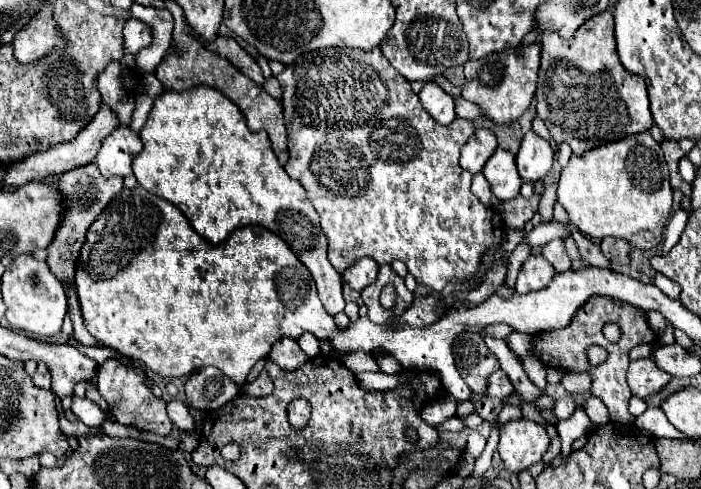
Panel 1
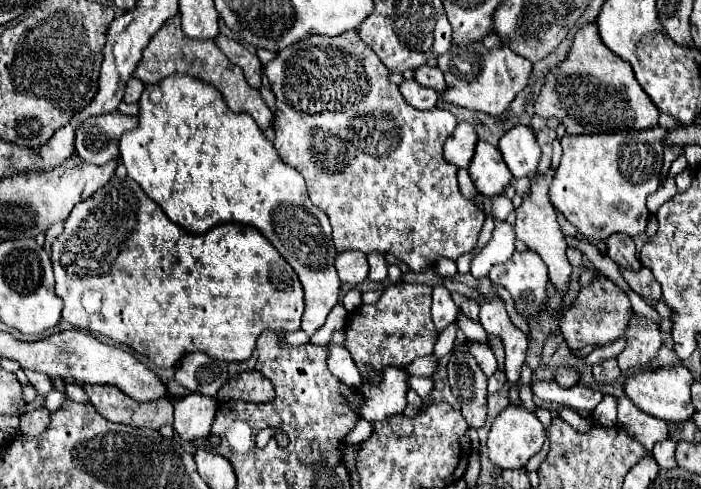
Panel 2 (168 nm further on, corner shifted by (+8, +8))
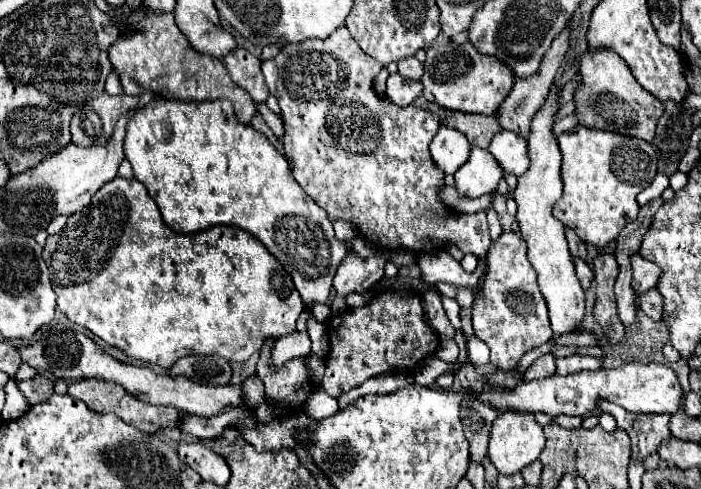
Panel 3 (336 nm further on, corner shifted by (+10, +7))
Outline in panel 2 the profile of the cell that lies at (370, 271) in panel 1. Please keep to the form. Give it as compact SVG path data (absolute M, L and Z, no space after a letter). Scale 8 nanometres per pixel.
M343 252L335 258L335 268L341 282L347 284L361 284L367 278L369 266L367 256L363 252Z

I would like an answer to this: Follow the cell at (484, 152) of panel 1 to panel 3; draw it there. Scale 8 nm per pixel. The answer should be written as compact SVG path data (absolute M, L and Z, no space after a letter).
M441 125L429 145L429 151L431 151L433 163L445 175L453 175L467 161L471 145L463 133Z

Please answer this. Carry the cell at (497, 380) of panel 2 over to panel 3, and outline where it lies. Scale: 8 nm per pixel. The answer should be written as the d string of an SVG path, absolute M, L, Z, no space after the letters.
M503 231L487 251L487 275L471 307L475 337L491 349L491 363L497 369L513 371L523 353L547 343L553 333L545 297L537 285L537 271L527 261L527 245L519 231Z

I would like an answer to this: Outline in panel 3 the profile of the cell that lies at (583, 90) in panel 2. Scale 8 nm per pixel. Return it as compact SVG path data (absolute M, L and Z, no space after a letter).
M601 49L599 53L585 53L579 67L583 75L583 85L575 91L575 111L579 115L579 123L591 129L613 131L637 139L651 141L655 137L657 119L663 115L663 103L655 97L649 97L637 79L629 73L629 67L617 53L611 49Z

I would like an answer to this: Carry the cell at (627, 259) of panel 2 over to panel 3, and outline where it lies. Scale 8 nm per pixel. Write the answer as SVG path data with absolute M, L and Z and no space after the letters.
M637 253L637 255L633 255L633 259L631 259L631 269L633 269L631 287L633 287L635 295L647 293L649 289L657 287L657 281L661 279L661 269L659 269L655 263L645 261L645 259Z

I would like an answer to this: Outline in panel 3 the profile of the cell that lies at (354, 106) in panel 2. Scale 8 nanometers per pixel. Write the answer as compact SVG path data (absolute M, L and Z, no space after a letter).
M339 27L327 39L303 41L303 55L299 55L299 45L281 49L275 63L277 101L285 117L283 145L285 153L293 159L293 177L305 193L327 211L331 221L343 219L353 223L359 233L377 247L431 253L445 243L455 243L463 253L477 257L487 255L491 237L485 211L475 215L455 213L447 209L437 195L445 175L431 161L429 141L439 129L439 115L413 105L397 107L389 99L381 99L373 89L373 77L383 65L361 51L347 27Z

